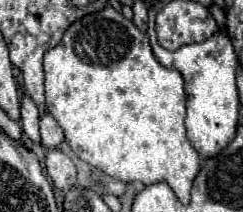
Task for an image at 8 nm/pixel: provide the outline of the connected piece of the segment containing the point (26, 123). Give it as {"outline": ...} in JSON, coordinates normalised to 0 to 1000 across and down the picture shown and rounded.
{"outline":[[[103,448],[86,467],[86,608],[95,608],[95,627],[128,665],[144,665],[144,675],[169,665],[160,656],[160,533],[152,533],[152,495],[128,476],[119,448]]]}

